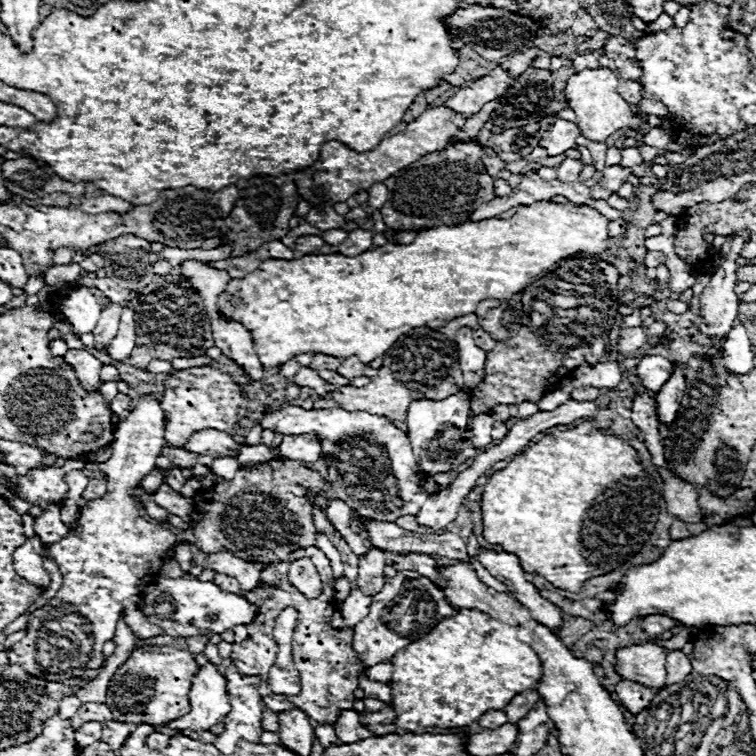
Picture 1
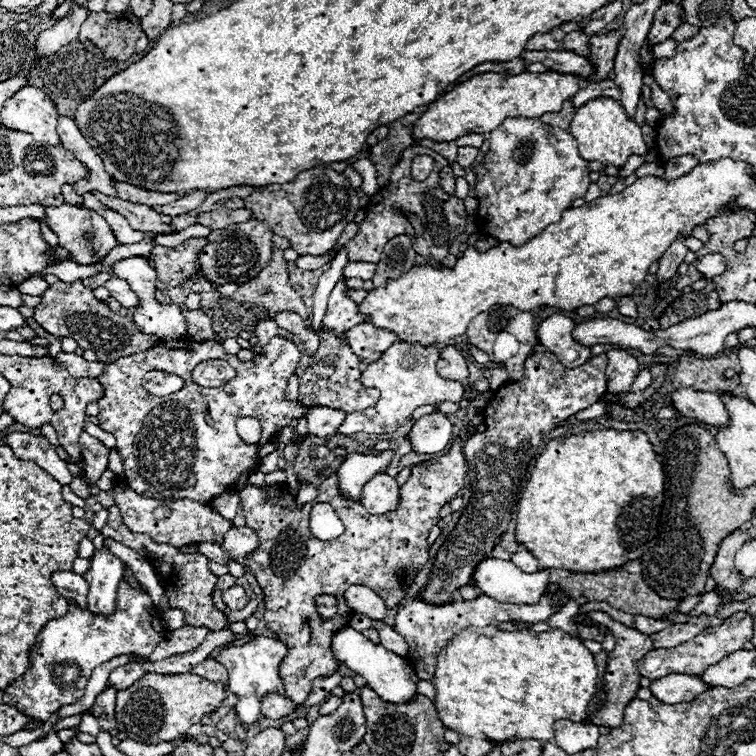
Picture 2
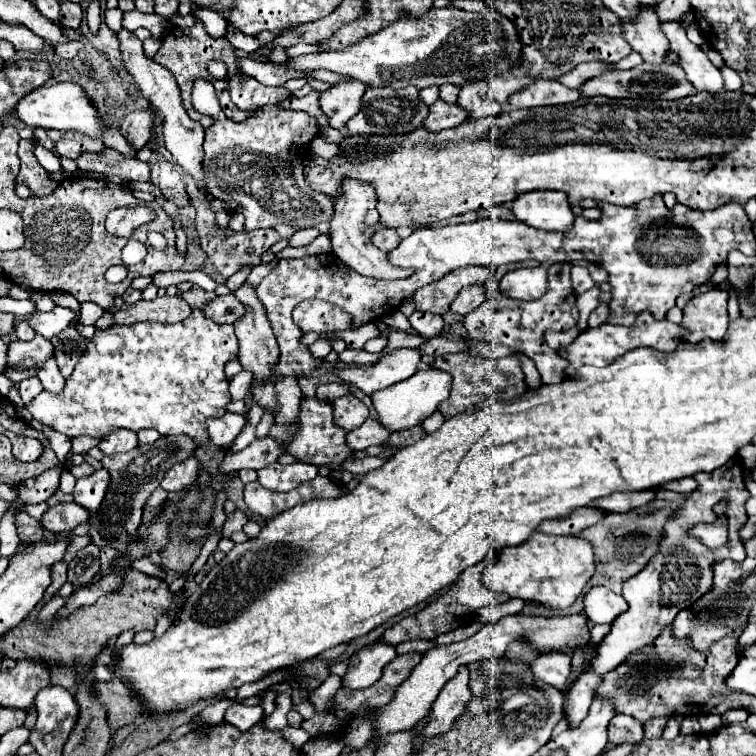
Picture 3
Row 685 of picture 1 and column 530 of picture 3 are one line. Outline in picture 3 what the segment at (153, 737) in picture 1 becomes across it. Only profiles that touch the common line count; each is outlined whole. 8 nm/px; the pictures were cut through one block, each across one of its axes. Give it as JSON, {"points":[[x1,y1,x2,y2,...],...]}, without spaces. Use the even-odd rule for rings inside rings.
{"points":[[558,190,524,192,512,202,512,210,516,220,546,232,568,232,576,220,566,192]]}

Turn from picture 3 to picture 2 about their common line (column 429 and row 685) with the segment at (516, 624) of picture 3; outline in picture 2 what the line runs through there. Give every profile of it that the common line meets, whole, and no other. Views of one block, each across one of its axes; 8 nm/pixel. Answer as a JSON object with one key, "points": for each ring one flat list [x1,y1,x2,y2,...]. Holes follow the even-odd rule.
{"points":[[670,674,660,680,652,680,650,690,652,694,666,702,666,704,678,704,678,702,692,702,696,696,708,692,712,686,704,684,700,676,692,674]]}

